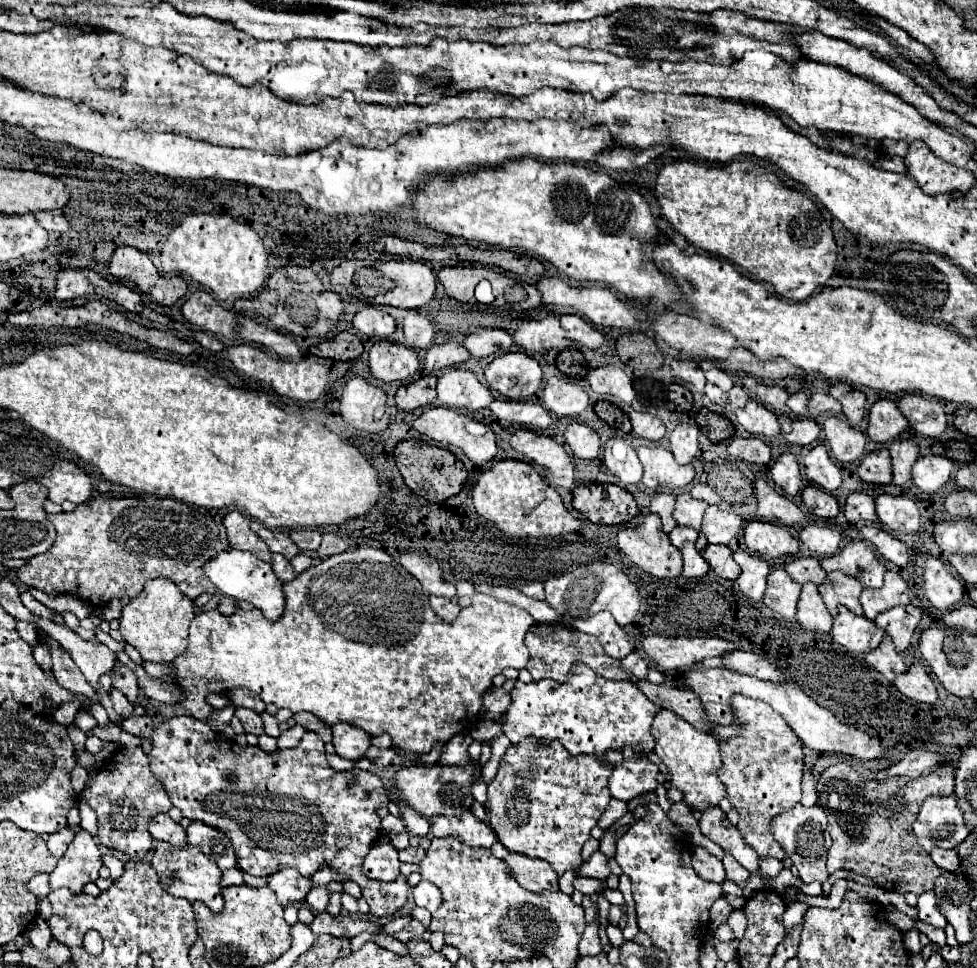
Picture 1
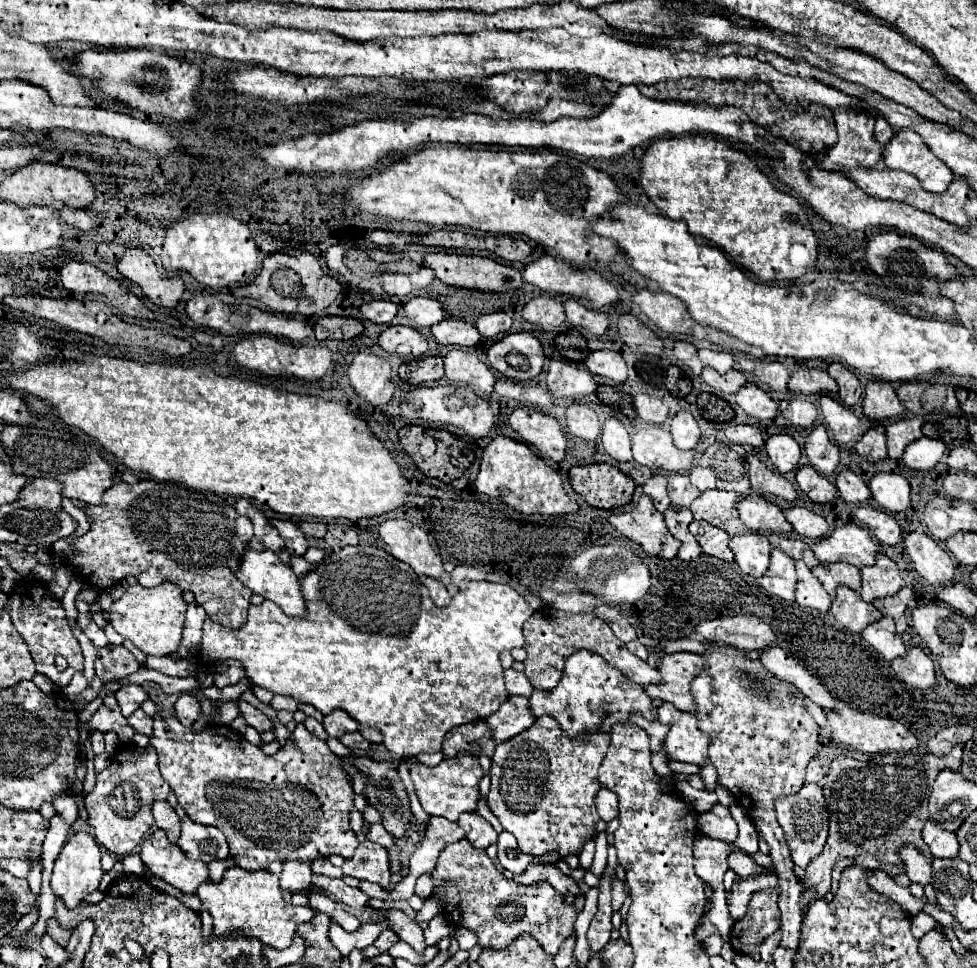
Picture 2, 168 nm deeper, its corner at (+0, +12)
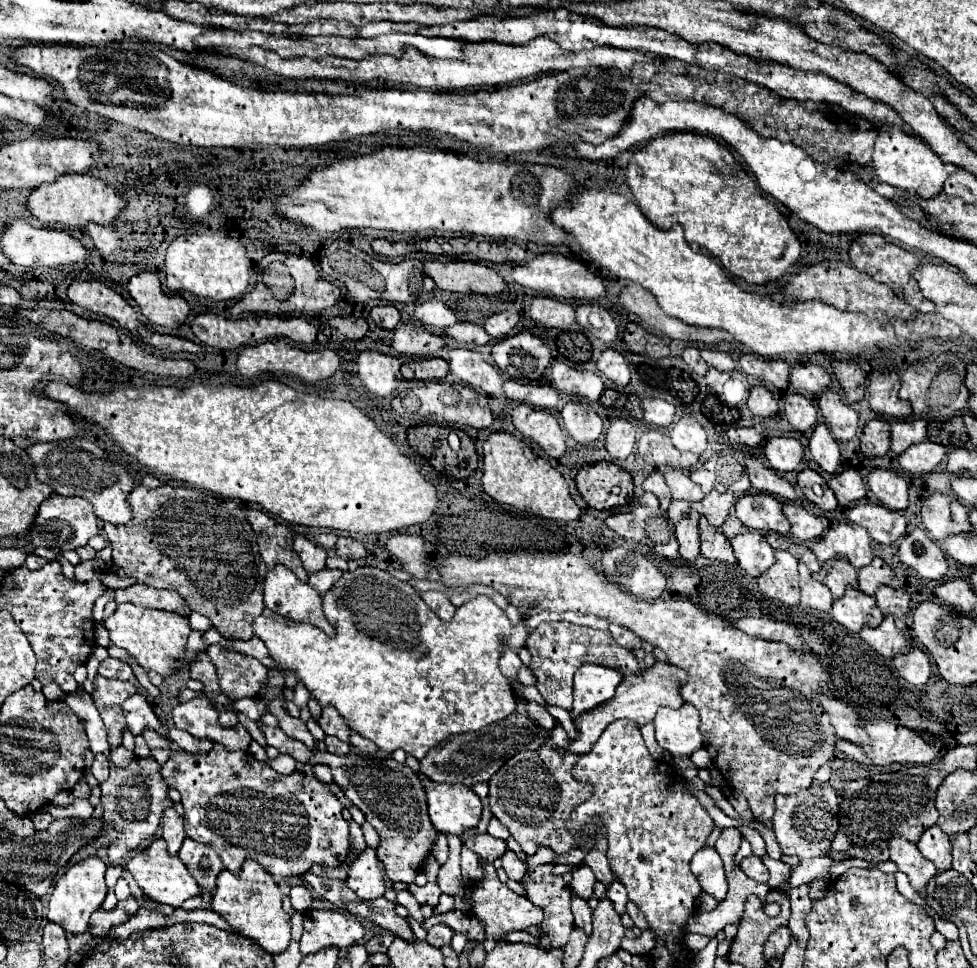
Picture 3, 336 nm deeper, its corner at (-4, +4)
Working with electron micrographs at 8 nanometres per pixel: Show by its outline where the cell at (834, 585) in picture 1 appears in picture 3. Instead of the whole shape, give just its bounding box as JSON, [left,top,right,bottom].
[814,558,858,598]

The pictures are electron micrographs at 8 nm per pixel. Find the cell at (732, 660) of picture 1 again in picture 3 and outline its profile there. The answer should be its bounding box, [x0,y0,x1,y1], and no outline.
[818,696,868,744]

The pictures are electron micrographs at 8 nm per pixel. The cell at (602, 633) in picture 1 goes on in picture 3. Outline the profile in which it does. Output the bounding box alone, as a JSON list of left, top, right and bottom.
[610,624,642,650]

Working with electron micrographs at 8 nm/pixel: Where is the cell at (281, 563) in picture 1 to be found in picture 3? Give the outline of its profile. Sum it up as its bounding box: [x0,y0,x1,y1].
[308,570,342,594]

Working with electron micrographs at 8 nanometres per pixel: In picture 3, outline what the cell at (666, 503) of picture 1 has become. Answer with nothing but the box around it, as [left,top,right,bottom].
[642,472,672,512]

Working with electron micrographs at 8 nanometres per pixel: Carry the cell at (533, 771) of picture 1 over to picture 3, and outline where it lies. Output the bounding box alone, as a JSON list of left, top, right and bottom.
[488,726,592,856]

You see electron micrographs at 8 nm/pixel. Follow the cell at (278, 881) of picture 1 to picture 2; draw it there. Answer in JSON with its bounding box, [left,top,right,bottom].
[280,862,312,892]

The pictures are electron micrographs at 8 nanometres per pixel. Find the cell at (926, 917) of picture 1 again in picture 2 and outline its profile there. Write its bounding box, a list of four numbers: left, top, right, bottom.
[900,846,930,884]

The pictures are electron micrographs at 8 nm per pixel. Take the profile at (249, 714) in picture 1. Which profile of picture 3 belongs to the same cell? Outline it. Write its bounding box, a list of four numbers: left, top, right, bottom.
[262,728,438,884]

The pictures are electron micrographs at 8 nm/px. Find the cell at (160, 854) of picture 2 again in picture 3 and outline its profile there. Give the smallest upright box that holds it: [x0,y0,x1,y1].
[124,838,200,908]

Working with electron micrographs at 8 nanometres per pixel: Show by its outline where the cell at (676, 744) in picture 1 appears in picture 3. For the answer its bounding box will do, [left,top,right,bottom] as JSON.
[654,702,702,756]

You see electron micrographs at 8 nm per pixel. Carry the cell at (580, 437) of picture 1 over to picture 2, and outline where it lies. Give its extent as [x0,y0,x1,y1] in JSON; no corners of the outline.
[566,404,600,440]

